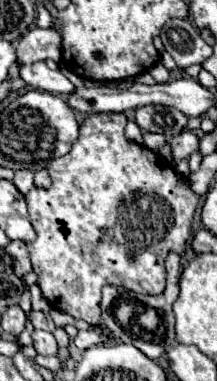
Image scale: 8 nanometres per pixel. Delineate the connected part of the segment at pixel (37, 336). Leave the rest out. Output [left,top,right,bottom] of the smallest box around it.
[32,330,58,356]

